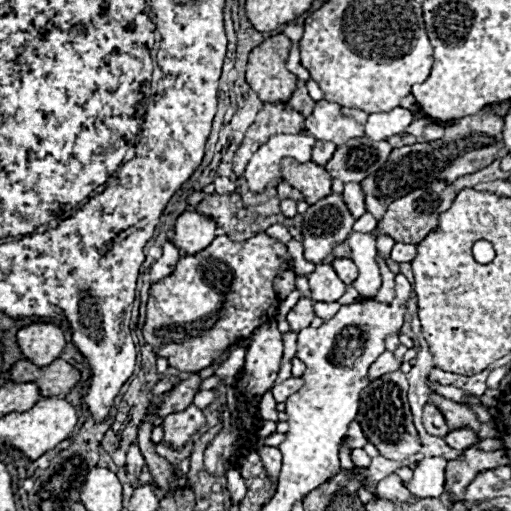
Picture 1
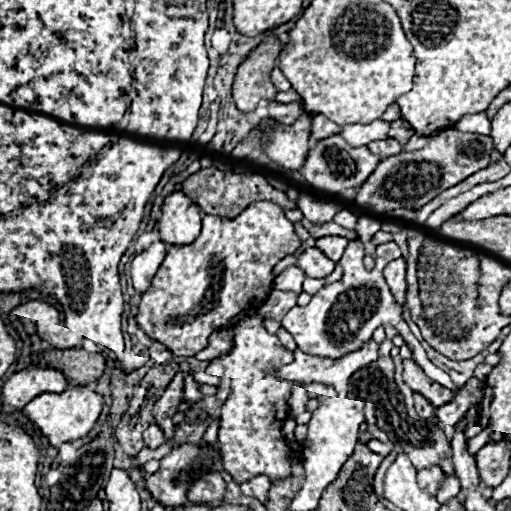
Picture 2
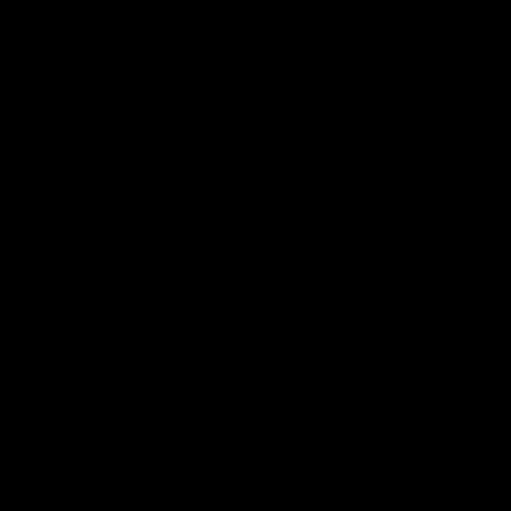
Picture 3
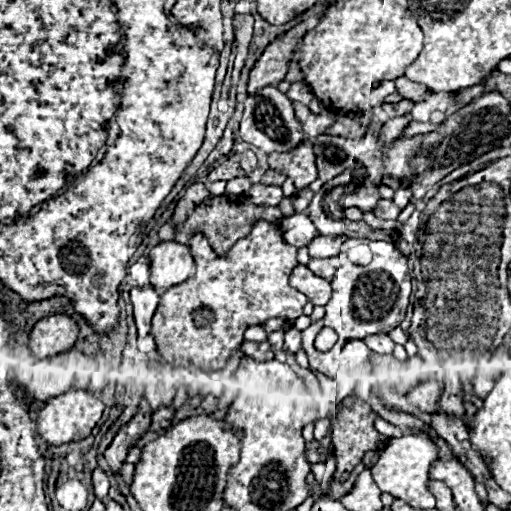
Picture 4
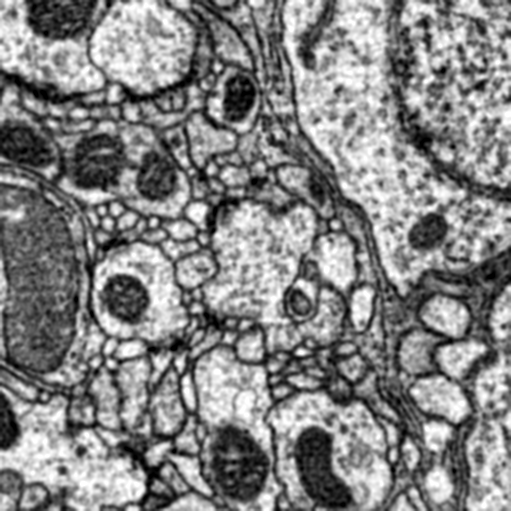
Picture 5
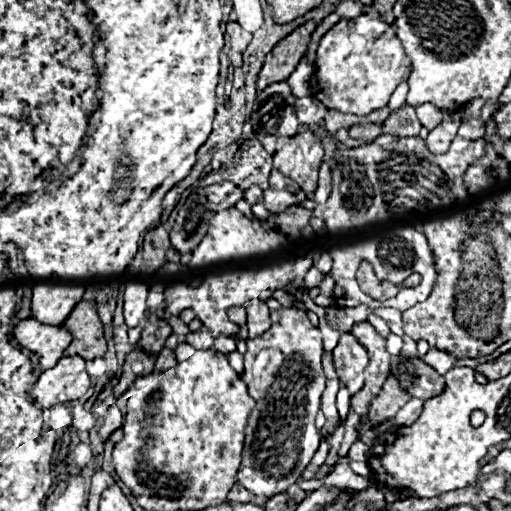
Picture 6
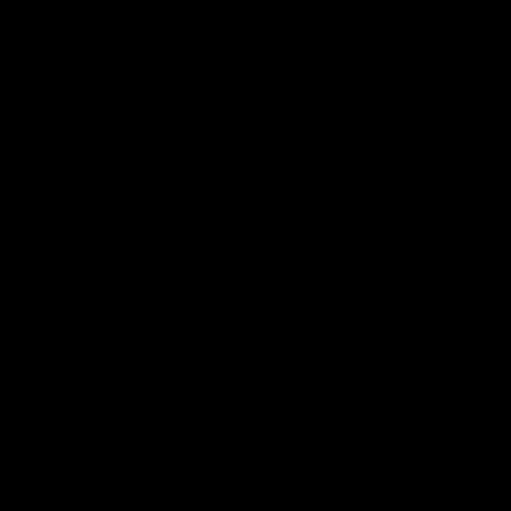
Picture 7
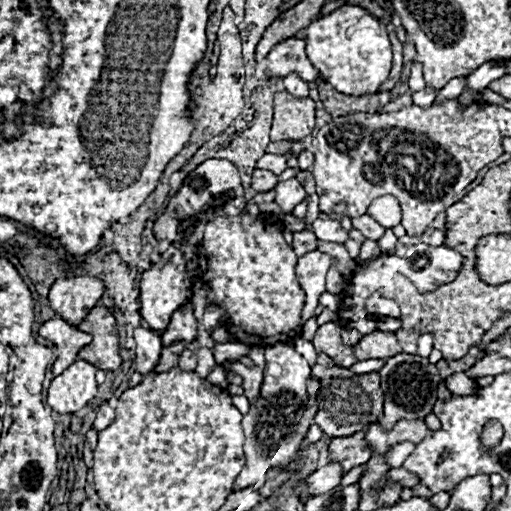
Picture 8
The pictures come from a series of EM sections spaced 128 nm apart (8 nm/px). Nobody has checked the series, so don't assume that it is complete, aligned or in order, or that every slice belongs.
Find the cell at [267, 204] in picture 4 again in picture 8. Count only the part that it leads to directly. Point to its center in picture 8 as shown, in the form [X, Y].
[276, 163]

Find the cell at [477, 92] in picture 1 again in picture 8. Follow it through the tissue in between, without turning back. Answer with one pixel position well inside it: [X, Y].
[453, 14]

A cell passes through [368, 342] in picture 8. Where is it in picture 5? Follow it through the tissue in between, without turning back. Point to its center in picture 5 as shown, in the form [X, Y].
[165, 407]

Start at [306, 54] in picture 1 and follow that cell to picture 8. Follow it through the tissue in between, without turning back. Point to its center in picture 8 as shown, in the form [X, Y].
[351, 50]

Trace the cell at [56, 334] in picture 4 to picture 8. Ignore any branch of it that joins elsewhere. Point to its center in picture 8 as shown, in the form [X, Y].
[72, 298]

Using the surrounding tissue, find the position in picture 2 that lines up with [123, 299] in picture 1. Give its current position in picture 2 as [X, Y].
[113, 287]

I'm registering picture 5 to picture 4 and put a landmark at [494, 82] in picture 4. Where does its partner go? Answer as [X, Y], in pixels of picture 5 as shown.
[11, 95]

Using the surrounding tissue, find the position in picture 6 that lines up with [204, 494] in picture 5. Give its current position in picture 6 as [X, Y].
[311, 477]

